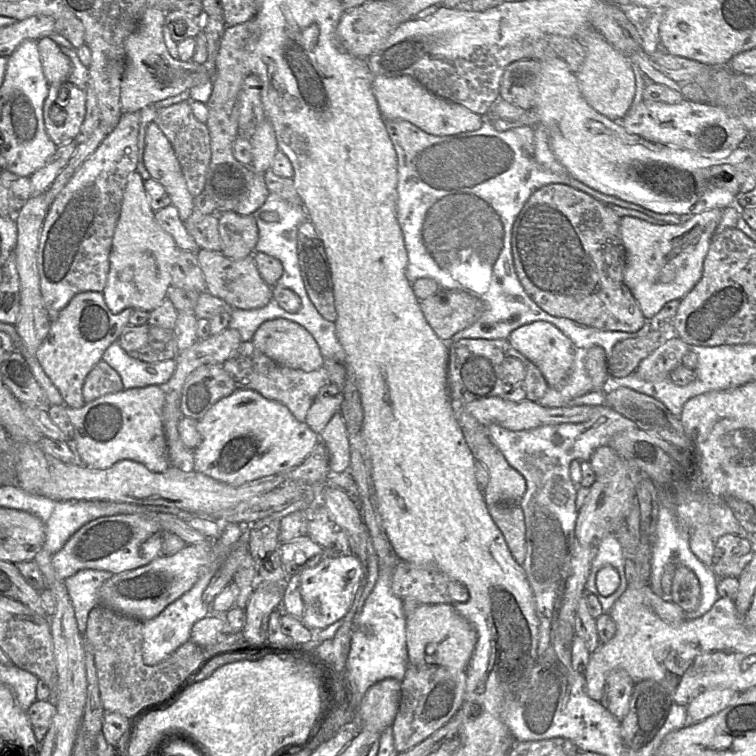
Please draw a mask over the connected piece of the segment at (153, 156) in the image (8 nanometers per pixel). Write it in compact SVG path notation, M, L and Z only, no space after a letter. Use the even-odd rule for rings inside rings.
M152 121L145 133L144 164L150 176L166 189L185 223L193 211L194 196L189 192L176 153L165 134Z

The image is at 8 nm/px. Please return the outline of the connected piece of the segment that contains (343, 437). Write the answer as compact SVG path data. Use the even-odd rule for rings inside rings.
M341 411L336 412L320 432L320 442L327 449L331 473L348 470L350 452L349 439Z

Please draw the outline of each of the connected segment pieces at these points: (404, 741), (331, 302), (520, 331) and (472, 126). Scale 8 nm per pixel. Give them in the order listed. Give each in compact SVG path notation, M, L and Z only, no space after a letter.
M408 663L401 680L398 712L392 725L396 753L412 749L446 725L463 706L465 690L465 671L442 666L417 667Z
M309 218L298 228L297 255L309 298L325 319L335 322L337 311L331 267L324 243Z
M544 321L525 324L513 330L508 341L538 367L548 386L557 387L565 381L572 366L574 349L570 339L554 325Z
M374 76L373 91L384 120L405 120L431 135L449 136L476 131L484 123L483 116L433 94L411 76Z

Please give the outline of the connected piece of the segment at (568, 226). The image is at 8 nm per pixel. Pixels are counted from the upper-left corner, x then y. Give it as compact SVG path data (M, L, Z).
M550 184L536 190L525 203L519 213L512 230L512 255L516 274L525 292L545 312L552 316L566 318L575 323L603 331L636 332L647 320L640 307L626 286L623 279L626 263L626 250L620 236L620 219L611 208L612 204L604 204L583 191L564 184Z

